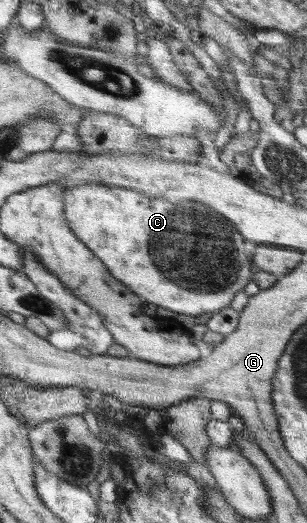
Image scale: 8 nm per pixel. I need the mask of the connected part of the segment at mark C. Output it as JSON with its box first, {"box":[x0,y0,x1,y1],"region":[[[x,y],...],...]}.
{"box":[65,182,252,313],"region":[[[88,182],[65,192],[70,228],[134,294],[177,313],[219,313],[250,282],[252,266],[234,223],[198,201],[168,202],[139,191]]]}

